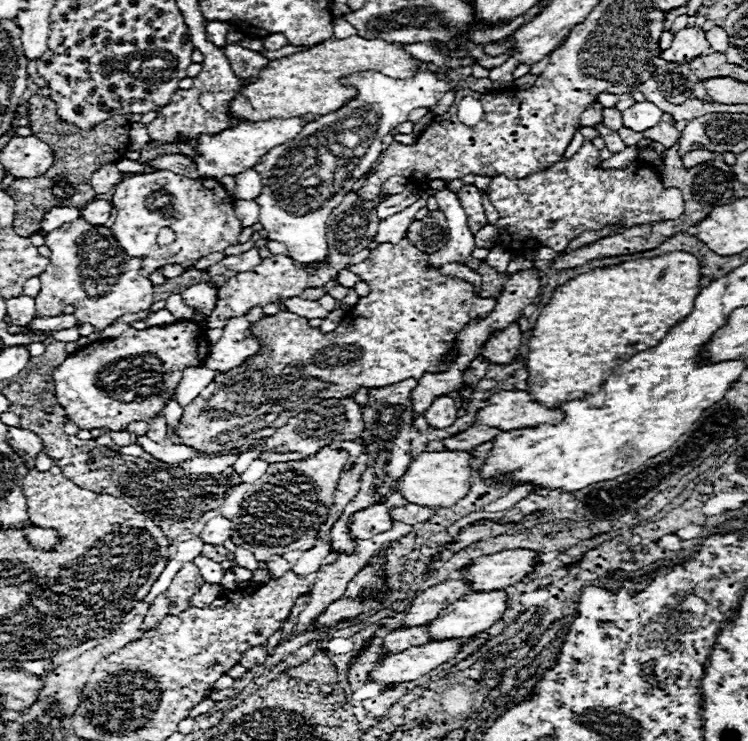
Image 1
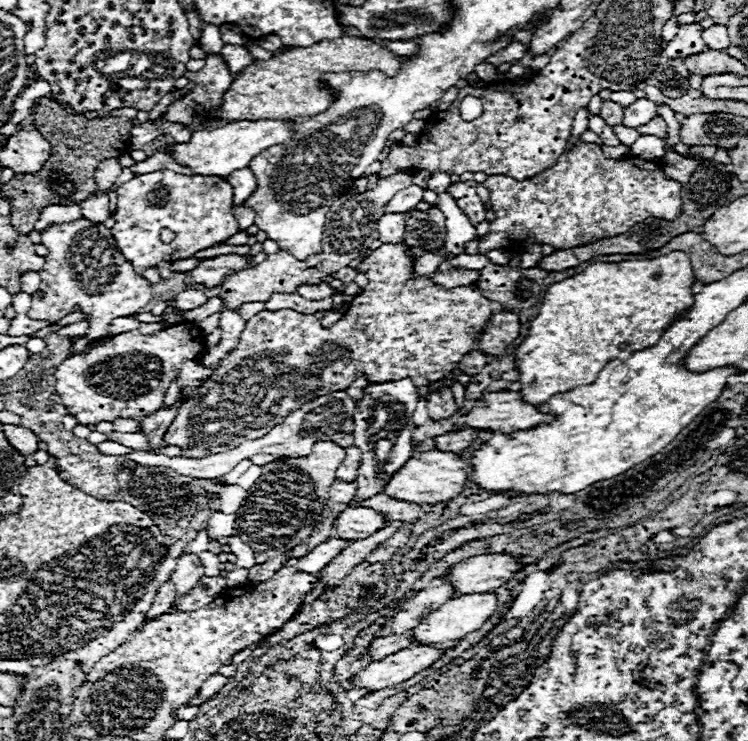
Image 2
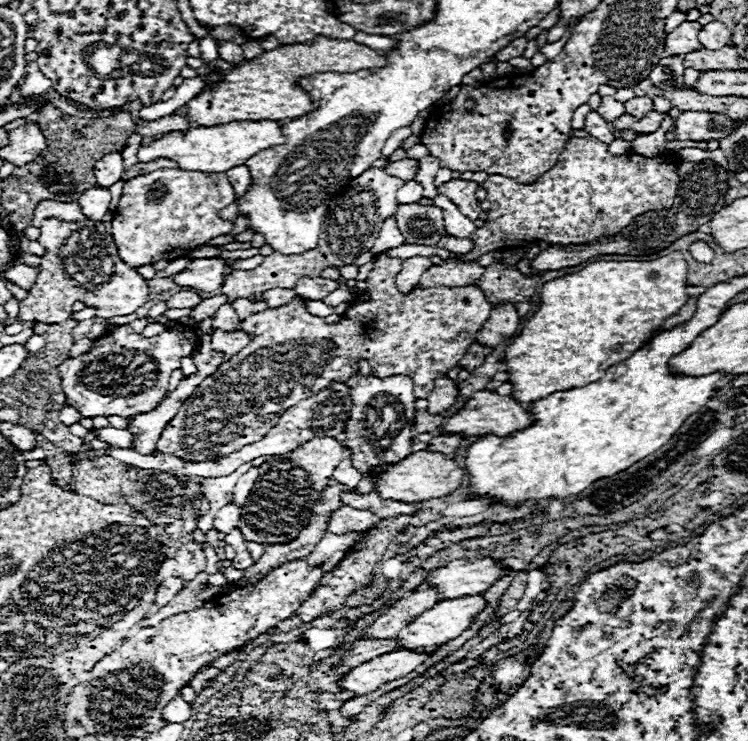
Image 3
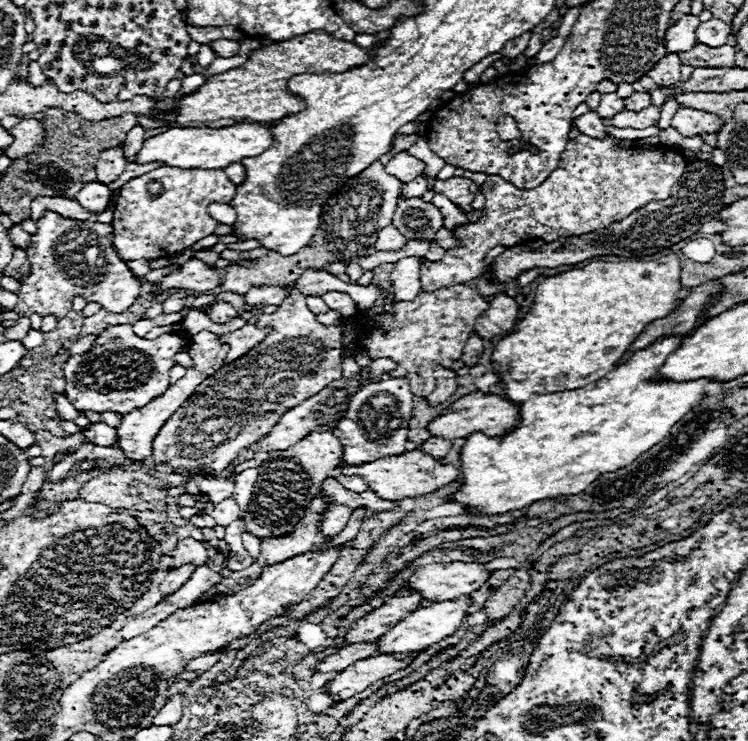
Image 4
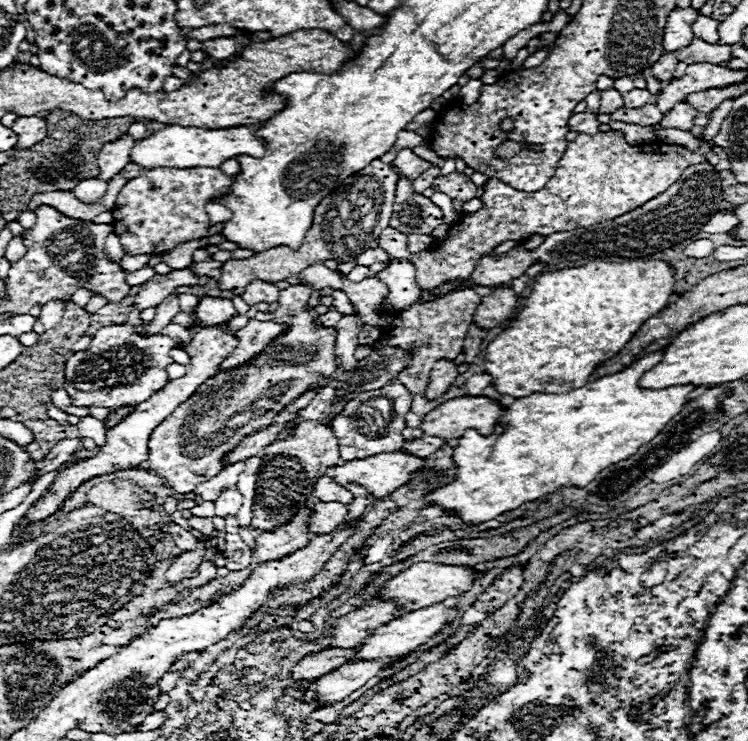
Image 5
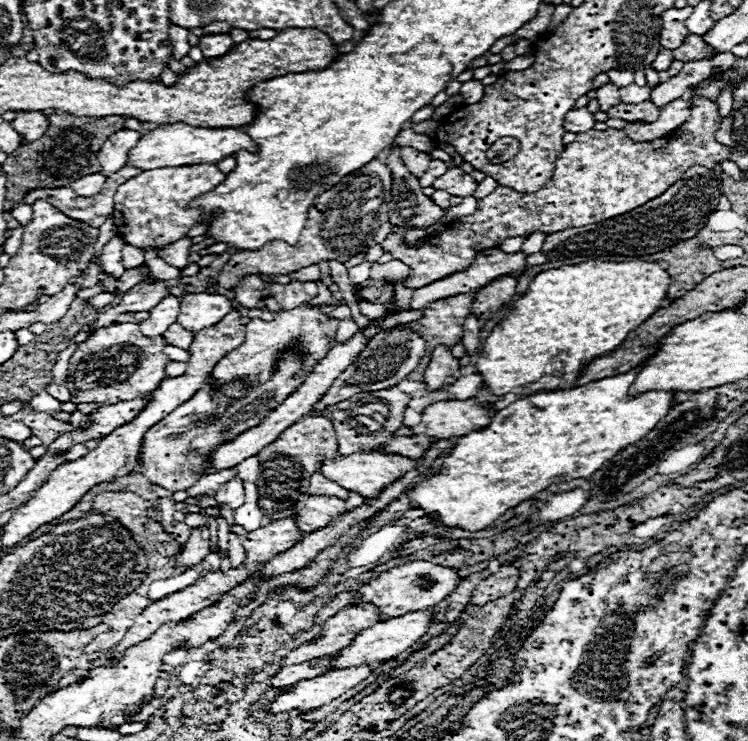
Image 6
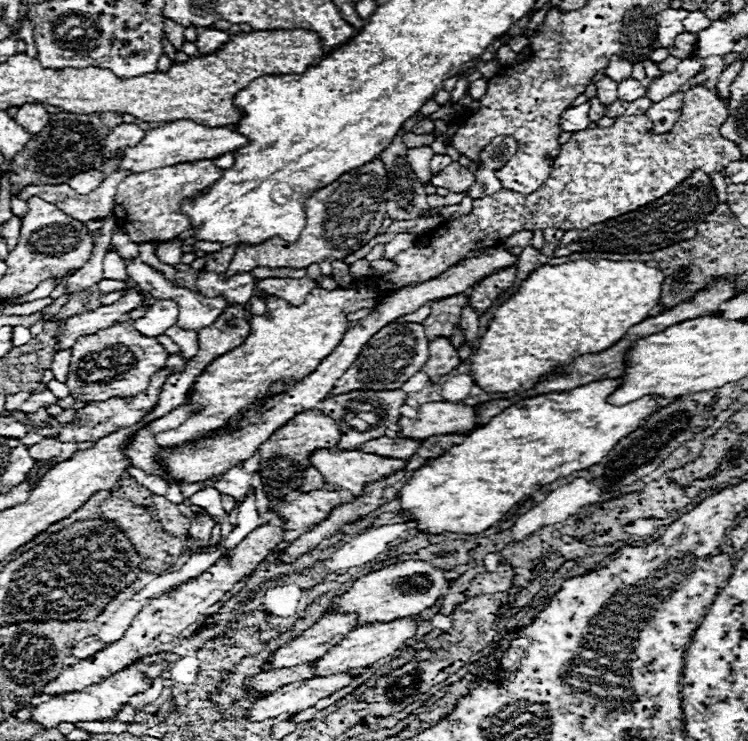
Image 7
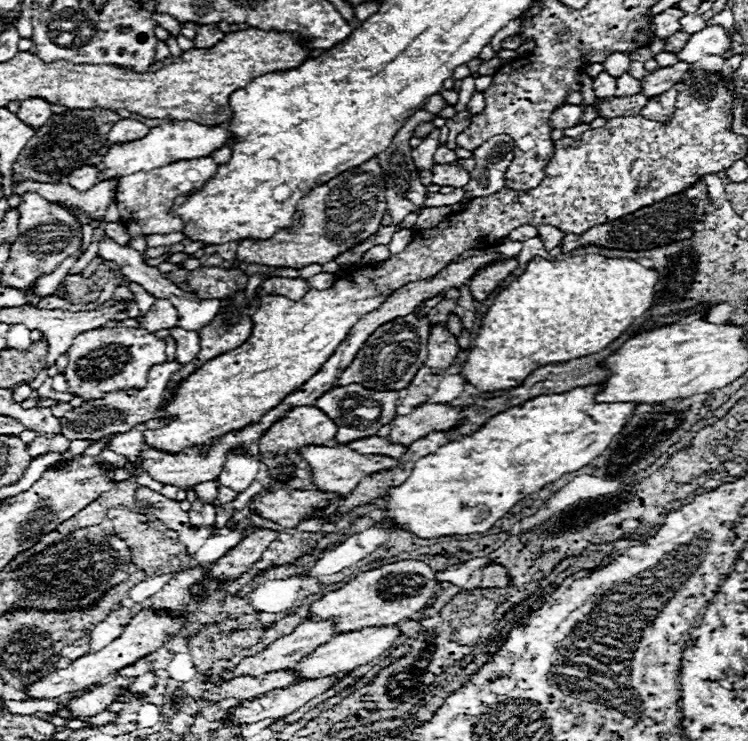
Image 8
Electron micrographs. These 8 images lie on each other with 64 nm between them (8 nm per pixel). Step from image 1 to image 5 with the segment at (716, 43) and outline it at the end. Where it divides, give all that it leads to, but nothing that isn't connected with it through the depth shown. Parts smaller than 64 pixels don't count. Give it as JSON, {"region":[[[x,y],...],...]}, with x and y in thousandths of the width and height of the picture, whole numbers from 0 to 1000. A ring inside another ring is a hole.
{"region":[[[933,16],[933,24],[925,32],[925,43],[928,43],[928,49],[933,49],[936,54],[941,54],[947,59],[957,59],[960,57],[960,32],[963,32],[960,27]]]}

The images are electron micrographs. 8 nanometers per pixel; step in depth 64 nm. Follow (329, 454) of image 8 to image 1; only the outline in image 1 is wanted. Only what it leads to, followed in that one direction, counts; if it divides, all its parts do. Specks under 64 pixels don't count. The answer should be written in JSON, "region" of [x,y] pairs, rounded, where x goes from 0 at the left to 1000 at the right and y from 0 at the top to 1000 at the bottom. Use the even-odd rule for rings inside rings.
{"region":[[[564,610],[551,626],[545,637],[529,648],[524,664],[535,664],[545,677],[583,686],[583,683],[604,683],[628,661],[628,613],[626,610]]]}

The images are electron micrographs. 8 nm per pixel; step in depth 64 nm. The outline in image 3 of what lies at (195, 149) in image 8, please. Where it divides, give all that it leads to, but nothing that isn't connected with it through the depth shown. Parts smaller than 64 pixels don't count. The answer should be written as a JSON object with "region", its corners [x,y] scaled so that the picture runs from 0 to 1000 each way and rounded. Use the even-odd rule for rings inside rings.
{"region":[[[348,162],[348,165],[307,165],[281,173],[254,173],[249,178],[225,178],[217,186],[206,189],[198,197],[187,197],[184,216],[203,219],[209,213],[233,216],[243,229],[267,229],[267,232],[302,232],[305,227],[326,221],[334,211],[350,205],[353,200],[380,194],[374,181],[374,165]]]}

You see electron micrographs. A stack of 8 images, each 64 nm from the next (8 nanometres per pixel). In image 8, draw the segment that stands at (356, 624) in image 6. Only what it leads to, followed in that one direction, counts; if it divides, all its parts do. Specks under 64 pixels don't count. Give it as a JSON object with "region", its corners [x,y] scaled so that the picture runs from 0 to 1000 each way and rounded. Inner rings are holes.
{"region":[[[412,837],[412,839],[401,842],[401,845],[396,845],[393,853],[388,853],[382,858],[374,858],[372,864],[358,869],[350,880],[345,880],[340,885],[332,885],[332,888],[324,888],[307,904],[297,904],[297,918],[316,915],[316,912],[348,912],[348,907],[369,907],[369,901],[390,901],[390,896],[396,896],[404,885],[417,880],[422,872],[439,866],[444,858],[449,858],[449,853],[447,853],[447,842],[441,837],[439,839],[417,839],[417,837]]]}

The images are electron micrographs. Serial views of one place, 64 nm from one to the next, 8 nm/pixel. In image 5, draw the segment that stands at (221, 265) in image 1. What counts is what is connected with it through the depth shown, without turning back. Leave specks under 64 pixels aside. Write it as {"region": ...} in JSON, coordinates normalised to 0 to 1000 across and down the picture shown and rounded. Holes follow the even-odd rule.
{"region":[[[246,362],[246,364],[233,364],[222,372],[206,372],[203,378],[193,381],[184,386],[184,394],[179,397],[179,408],[176,413],[182,418],[195,418],[195,416],[206,416],[211,413],[219,402],[225,402],[233,389],[238,386],[254,386],[254,383],[275,383],[278,372],[270,372],[270,375],[262,375],[254,362]]]}

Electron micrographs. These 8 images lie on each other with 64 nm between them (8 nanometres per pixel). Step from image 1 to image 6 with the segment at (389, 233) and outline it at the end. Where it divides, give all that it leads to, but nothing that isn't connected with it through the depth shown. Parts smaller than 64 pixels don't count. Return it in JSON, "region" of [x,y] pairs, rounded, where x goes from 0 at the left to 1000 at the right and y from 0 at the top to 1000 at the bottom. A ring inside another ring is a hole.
{"region":[[[930,127],[920,132],[920,140],[922,157],[898,184],[845,192],[834,175],[821,173],[773,178],[770,189],[757,194],[754,205],[746,211],[738,243],[733,243],[733,248],[719,259],[695,262],[666,251],[658,262],[639,270],[639,283],[634,289],[602,300],[591,316],[570,318],[561,335],[543,335],[537,329],[527,332],[527,316],[511,327],[511,335],[524,337],[527,348],[548,359],[543,386],[564,389],[599,370],[623,364],[636,348],[636,337],[660,335],[674,321],[706,318],[717,310],[738,316],[757,308],[799,302],[861,278],[866,270],[874,270],[906,246],[922,224],[957,227],[979,211],[979,202],[955,186],[960,167],[965,165],[960,140]]]}

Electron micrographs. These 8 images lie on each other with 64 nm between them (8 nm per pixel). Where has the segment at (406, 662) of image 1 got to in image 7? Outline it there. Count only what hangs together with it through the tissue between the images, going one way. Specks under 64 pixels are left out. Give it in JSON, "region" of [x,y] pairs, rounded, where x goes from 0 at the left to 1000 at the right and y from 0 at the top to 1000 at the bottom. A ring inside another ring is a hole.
{"region":[[[444,910],[385,923],[385,928],[372,928],[369,934],[361,934],[358,939],[342,945],[329,958],[329,969],[334,974],[348,974],[377,964],[396,964],[401,958],[409,958],[412,953],[420,953],[428,942],[465,926],[471,915],[471,910]]]}

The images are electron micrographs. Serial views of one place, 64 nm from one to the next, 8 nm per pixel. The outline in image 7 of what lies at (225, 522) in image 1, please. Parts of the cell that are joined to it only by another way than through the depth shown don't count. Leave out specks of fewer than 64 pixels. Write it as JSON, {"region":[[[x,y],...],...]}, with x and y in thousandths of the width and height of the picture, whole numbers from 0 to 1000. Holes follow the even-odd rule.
{"region":[[[316,626],[310,632],[305,632],[302,637],[297,637],[297,645],[286,653],[297,667],[307,667],[316,675],[324,675],[324,669],[329,669],[334,650],[337,650],[337,640],[329,640],[324,634],[324,626]]]}

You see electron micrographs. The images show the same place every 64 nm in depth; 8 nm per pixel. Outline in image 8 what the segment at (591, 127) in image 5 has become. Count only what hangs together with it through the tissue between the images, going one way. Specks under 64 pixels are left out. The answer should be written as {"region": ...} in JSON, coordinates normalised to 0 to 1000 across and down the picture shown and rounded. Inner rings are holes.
{"region":[[[754,140],[754,146],[743,146],[743,151],[738,151],[738,173],[765,173],[775,167],[775,157],[778,157],[781,146],[770,143],[770,140]]]}

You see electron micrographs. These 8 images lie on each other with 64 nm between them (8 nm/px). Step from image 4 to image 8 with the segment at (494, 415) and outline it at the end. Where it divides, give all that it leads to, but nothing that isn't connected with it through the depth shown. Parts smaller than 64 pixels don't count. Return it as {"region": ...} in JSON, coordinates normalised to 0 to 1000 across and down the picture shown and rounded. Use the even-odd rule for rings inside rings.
{"region":[[[564,545],[553,551],[545,561],[529,559],[516,594],[524,599],[545,602],[572,583],[604,578],[612,570],[612,556],[615,551],[602,551],[596,545]]]}

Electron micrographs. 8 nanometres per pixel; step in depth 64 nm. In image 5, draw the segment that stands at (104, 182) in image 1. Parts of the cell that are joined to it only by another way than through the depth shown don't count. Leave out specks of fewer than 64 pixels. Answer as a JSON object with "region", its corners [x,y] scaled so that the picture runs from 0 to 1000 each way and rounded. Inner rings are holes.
{"region":[[[166,181],[160,189],[152,189],[150,194],[139,194],[131,211],[134,240],[147,243],[152,235],[158,235],[174,219],[174,202],[179,194],[182,189],[174,181]]]}

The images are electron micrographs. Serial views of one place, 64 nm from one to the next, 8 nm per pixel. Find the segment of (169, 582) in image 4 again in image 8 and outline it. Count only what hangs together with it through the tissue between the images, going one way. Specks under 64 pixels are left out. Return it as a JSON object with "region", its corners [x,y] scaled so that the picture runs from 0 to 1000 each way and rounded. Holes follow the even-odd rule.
{"region":[[[262,672],[257,677],[257,686],[251,688],[251,696],[254,696],[254,707],[259,713],[275,713],[275,710],[283,710],[286,702],[289,702],[289,686],[283,677],[273,677],[267,672]]]}

